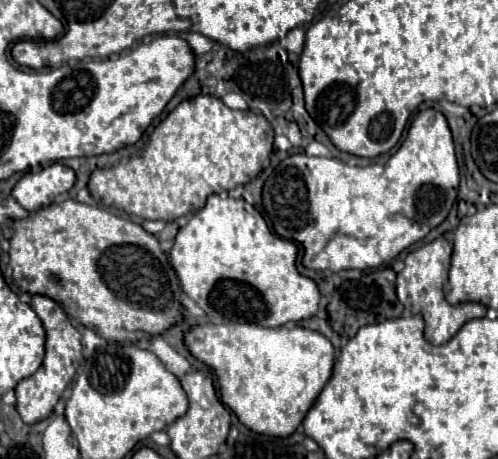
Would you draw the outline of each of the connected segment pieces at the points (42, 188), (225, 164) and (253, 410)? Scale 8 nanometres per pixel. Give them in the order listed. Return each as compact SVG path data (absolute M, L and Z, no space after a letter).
M52 163L38 173L25 173L12 189L12 195L24 209L34 213L44 205L52 205L52 201L56 201L58 195L70 191L74 183L76 183L74 169L62 163Z
M196 95L192 99L182 101L166 119L160 121L160 125L150 137L144 157L130 159L116 167L96 169L90 175L88 189L102 207L116 207L140 219L176 221L182 215L190 215L202 209L208 195L226 193L254 179L262 171L264 159L272 153L272 139L274 131L272 125L264 119L264 115L230 109L218 97Z
M236 321L208 323L202 327L192 327L184 341L196 359L216 371L220 389L224 391L222 401L236 413L240 423L254 433L268 437L290 437L298 425L302 425L308 409L320 395L320 389L324 389L328 377L332 377L332 357L336 357L336 349L324 335L298 325L268 329L262 325Z

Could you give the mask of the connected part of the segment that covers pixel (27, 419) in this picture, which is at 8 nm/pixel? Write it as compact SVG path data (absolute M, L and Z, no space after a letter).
M34 295L30 305L44 325L46 332L45 356L40 369L34 375L30 375L18 383L16 409L18 409L24 423L38 423L38 421L52 415L54 405L58 403L62 391L68 387L68 383L72 381L72 377L78 369L78 363L82 359L82 333L70 323L68 315L64 313L64 309L56 301L52 301L44 295Z

